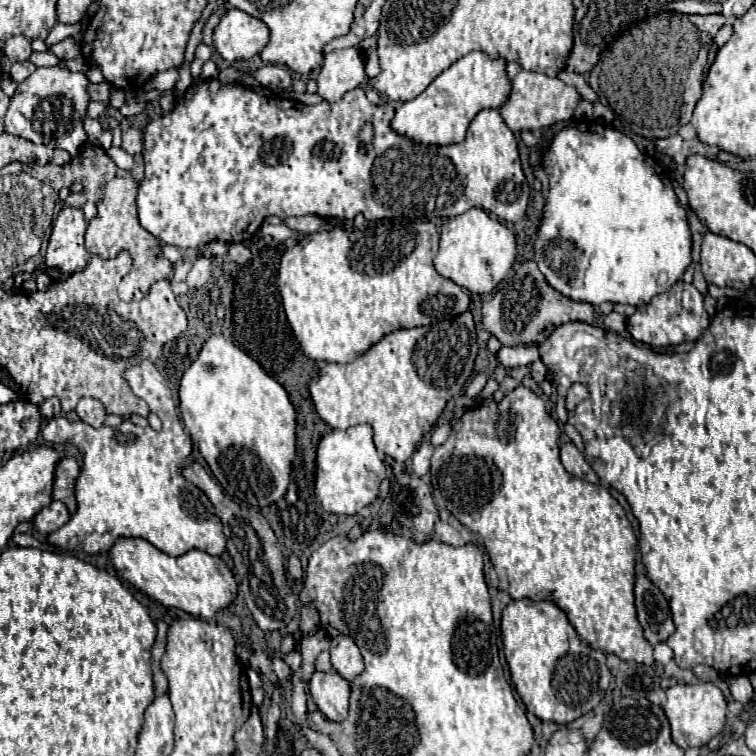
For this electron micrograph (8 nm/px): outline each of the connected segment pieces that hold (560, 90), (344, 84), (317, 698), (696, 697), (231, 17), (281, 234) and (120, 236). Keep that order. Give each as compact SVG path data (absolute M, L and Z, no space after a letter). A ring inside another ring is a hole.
M521 70L513 80L511 80L511 94L507 98L507 102L499 108L505 124L513 130L513 132L521 132L521 130L539 130L539 128L547 128L555 122L565 122L573 116L575 106L579 102L579 92L573 86L567 86L565 82L561 82L559 78L551 78L547 74L539 74L539 72L525 72Z
M355 48L333 50L325 54L321 72L317 76L319 96L327 102L337 102L345 92L357 88L365 80L363 58Z
M335 670L315 672L309 682L309 692L325 718L333 722L343 722L347 718L351 688L349 682L341 678Z
M711 682L697 684L675 684L667 688L667 702L663 710L671 724L671 736L677 746L683 750L691 746L705 746L713 736L721 734L727 722L727 702L723 692Z
M237 8L227 10L213 32L213 44L217 52L231 64L257 56L267 46L267 42L267 24Z
M267 222L261 225L260 234L263 236L270 235L273 239L284 242L292 237L292 231L284 224L271 225Z
M133 178L109 180L105 186L105 196L97 204L97 216L89 220L87 232L85 232L85 248L89 254L101 256L101 258L115 258L121 250L127 250L129 256L133 258L133 268L121 280L121 286L119 286L119 298L127 302L141 300L143 296L147 296L151 284L163 278L169 278L173 270L171 262L157 262L157 254L161 246L157 238L153 238L143 226L139 226L135 196L137 196L137 182Z

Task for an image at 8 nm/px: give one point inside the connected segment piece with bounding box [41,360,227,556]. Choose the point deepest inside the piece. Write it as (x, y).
(130, 485)

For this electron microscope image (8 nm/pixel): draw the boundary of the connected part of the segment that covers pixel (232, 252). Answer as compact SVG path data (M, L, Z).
M229 244L227 260L229 262L237 262L237 264L249 262L249 248L245 244Z

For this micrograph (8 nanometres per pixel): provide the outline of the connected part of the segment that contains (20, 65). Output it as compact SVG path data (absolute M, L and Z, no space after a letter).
M15 62L13 66L11 66L11 78L15 80L15 82L23 82L31 72L35 72L35 64L33 62Z

